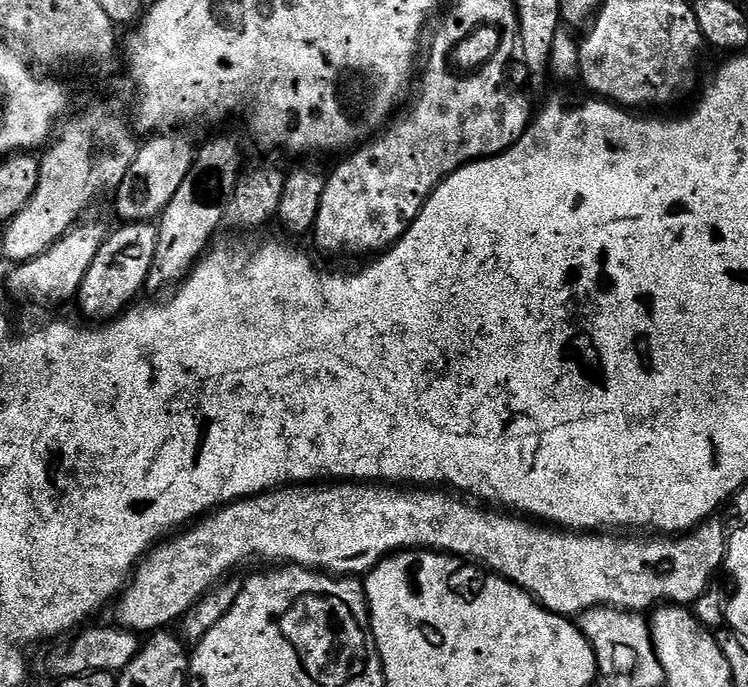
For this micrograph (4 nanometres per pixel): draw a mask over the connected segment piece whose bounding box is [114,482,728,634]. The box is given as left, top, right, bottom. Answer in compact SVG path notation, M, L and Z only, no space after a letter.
M336 482L331 486L285 486L279 490L269 490L259 496L250 496L247 500L238 500L234 504L226 504L215 512L203 517L199 522L185 527L179 534L165 539L156 545L139 564L136 571L132 574L132 579L128 581L123 592L120 593L115 601L116 608L115 623L119 627L137 634L151 634L175 625L180 621L192 607L200 601L208 592L211 592L217 584L221 583L235 568L240 568L243 564L248 564L251 560L260 559L264 566L288 566L298 568L311 568L318 572L323 572L337 578L360 578L372 571L385 556L395 554L405 550L431 550L442 552L449 556L467 558L485 569L491 570L497 576L504 576L510 582L514 582L522 590L526 590L535 598L536 601L546 610L550 610L559 616L569 618L579 617L580 613L607 606L619 608L622 612L633 614L644 614L649 610L655 609L660 605L668 606L692 606L692 603L703 594L708 588L708 583L712 580L712 575L721 571L724 554L728 547L728 536L726 528L720 518L713 518L700 525L699 528L687 533L677 535L675 538L648 538L652 540L623 540L620 534L577 534L572 530L557 530L552 526L545 526L540 522L533 522L528 518L521 518L516 514L505 514L500 510L489 510L487 507L475 508L472 504L463 504L459 500L459 495L453 494L448 490L441 490L436 486L381 486L376 482Z

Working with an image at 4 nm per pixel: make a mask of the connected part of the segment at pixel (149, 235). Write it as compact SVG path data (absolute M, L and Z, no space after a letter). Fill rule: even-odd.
M127 222L119 225L121 228L117 232L113 231L108 239L104 241L102 250L98 250L97 257L94 258L90 270L86 270L86 278L82 278L82 286L78 293L80 308L89 316L92 322L111 322L125 311L137 299L136 295L145 291L150 274L150 266L154 266L154 252L158 250L159 227L152 222L141 222L139 224L129 224Z

